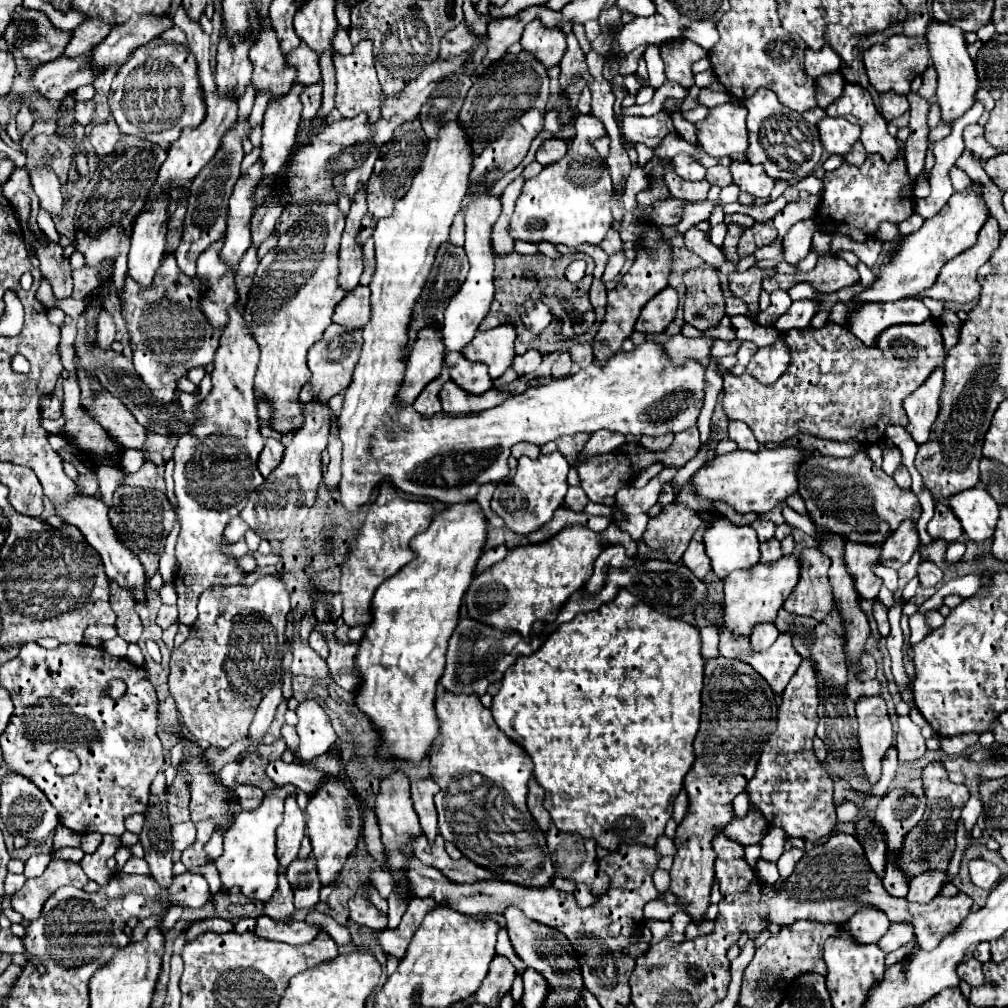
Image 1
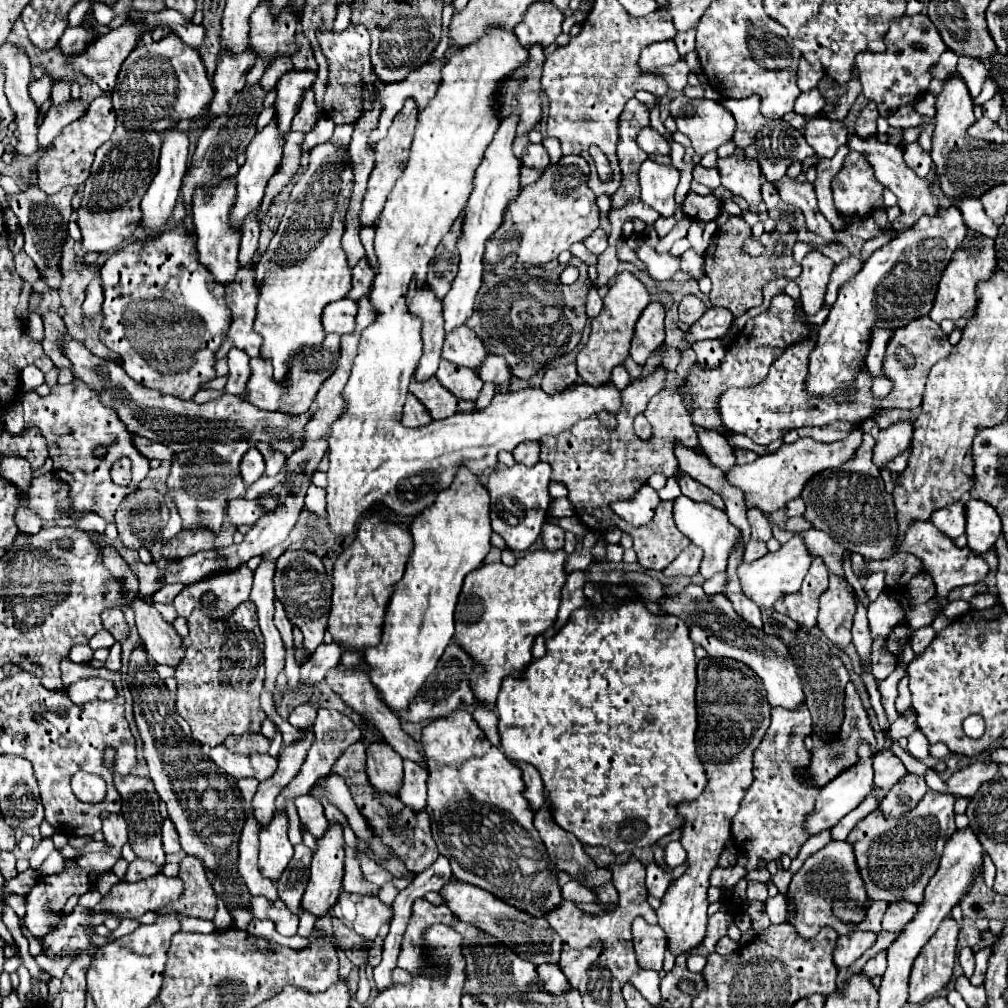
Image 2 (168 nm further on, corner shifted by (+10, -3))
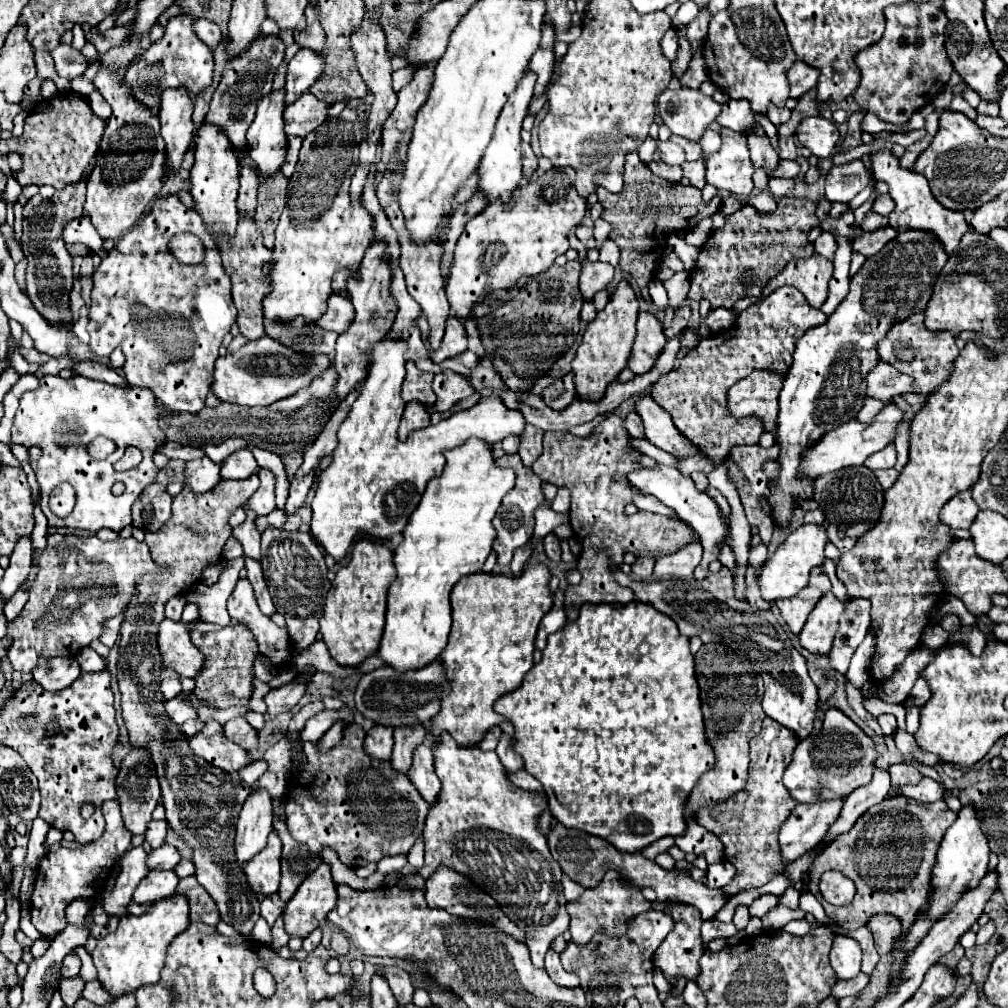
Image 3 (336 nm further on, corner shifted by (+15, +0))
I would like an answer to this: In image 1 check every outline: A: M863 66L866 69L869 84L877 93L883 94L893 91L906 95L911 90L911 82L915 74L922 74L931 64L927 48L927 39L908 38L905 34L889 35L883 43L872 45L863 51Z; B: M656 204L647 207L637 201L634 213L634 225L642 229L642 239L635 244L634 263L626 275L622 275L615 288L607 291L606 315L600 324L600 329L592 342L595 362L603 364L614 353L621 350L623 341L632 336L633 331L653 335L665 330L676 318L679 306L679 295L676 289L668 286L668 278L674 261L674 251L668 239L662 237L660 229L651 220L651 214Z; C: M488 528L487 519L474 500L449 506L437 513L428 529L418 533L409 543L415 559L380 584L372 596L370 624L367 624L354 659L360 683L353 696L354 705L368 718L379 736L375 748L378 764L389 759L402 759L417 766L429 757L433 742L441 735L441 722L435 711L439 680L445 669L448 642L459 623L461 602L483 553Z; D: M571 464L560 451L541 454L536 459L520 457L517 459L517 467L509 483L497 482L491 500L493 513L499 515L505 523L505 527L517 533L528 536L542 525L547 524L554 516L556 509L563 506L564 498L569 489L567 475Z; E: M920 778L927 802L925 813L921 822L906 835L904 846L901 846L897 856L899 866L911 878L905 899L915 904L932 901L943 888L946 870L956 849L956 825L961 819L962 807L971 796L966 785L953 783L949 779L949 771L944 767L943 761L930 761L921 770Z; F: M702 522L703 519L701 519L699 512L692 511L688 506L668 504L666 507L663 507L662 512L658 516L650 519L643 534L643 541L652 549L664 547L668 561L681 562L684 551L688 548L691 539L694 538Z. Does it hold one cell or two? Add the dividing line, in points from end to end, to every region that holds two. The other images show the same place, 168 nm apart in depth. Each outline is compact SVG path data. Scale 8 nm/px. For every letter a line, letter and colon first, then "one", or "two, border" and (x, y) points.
A: one
B: two, border (668, 286), (657, 292), (646, 302), (634, 323), (635, 329)
C: one
D: one
E: two, border (945, 872), (936, 870), (925, 871), (911, 878)
F: one

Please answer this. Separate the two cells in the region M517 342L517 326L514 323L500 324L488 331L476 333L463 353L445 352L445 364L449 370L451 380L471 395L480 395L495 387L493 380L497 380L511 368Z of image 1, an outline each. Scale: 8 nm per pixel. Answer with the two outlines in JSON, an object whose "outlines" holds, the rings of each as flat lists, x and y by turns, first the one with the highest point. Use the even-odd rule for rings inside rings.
{"outlines":[[[514,323,500,324,488,331,476,333,463,355,473,362,485,364,490,378,497,380,511,368,517,342,517,326]],[[445,352,445,364,451,380,471,395,480,395,495,387,489,369,480,362,469,361,463,353]]]}

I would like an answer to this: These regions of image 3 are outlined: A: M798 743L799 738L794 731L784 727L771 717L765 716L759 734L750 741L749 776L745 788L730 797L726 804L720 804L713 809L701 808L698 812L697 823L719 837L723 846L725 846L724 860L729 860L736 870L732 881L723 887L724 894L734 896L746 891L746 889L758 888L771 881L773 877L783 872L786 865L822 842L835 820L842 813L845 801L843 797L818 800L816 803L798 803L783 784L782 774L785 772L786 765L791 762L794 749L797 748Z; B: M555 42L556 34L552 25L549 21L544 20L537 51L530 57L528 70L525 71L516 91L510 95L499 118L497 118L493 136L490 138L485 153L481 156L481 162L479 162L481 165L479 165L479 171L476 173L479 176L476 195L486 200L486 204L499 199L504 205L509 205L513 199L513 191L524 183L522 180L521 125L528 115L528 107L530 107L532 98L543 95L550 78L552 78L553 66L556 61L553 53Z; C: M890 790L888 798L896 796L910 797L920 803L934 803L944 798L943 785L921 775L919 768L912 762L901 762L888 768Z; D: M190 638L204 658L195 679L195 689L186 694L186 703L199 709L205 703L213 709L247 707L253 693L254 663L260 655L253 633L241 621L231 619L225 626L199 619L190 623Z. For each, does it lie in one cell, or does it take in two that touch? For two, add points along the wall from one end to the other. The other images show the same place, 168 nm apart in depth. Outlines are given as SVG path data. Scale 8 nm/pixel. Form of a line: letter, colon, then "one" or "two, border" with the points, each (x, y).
A: two, border (798, 803), (790, 811), (777, 834), (784, 866)
B: two, border (527, 70), (536, 77), (533, 86), (534, 97)
C: two, border (923, 778), (915, 784), (903, 785), (897, 791), (898, 795)
D: one

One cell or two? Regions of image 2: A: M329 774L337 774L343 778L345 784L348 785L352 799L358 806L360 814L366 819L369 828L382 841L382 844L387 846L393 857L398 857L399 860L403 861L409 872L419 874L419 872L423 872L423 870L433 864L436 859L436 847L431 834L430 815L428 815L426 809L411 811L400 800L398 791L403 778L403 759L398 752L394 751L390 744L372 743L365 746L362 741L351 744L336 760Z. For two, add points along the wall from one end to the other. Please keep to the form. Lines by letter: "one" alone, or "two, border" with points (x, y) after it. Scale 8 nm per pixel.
A: two, border (366, 746), (364, 762), (369, 784), (378, 793), (397, 796)

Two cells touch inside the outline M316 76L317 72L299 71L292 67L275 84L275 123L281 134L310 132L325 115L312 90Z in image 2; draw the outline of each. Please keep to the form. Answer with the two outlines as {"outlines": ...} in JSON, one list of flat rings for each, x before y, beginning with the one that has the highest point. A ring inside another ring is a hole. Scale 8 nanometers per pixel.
{"outlines":[[[297,68,286,71,284,76,275,84,277,93,275,109,275,123,278,131,285,135,291,131,291,122,294,119,304,93,312,89,316,81,317,72,299,71]],[[314,90,304,93,302,103,291,122,291,131,307,133,316,126,318,120,325,115,323,107,316,100]]]}

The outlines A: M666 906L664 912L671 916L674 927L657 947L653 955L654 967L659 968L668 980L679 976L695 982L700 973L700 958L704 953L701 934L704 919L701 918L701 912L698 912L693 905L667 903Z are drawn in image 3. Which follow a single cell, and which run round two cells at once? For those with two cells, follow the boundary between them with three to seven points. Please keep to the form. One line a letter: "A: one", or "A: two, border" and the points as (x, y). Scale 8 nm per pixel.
A: one

